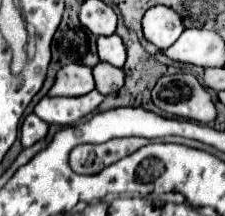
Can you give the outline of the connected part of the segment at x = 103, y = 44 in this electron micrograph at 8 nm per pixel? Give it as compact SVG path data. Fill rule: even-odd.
M118 35L98 37L98 55L100 55L100 61L112 63L114 67L122 67L126 61L126 49L122 39Z

